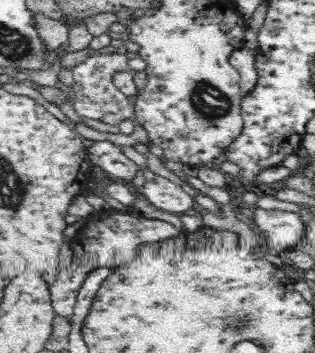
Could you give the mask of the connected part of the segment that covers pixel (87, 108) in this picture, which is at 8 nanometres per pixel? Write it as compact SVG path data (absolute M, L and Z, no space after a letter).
M86 49L86 57L83 58L80 64L70 69L72 90L74 90L74 108L75 112L88 120L96 120L100 124L106 126L122 126L124 122L131 121L135 114L134 100L128 98L114 84L114 76L116 72L130 72L128 70L128 59L132 55L108 53L100 50Z

